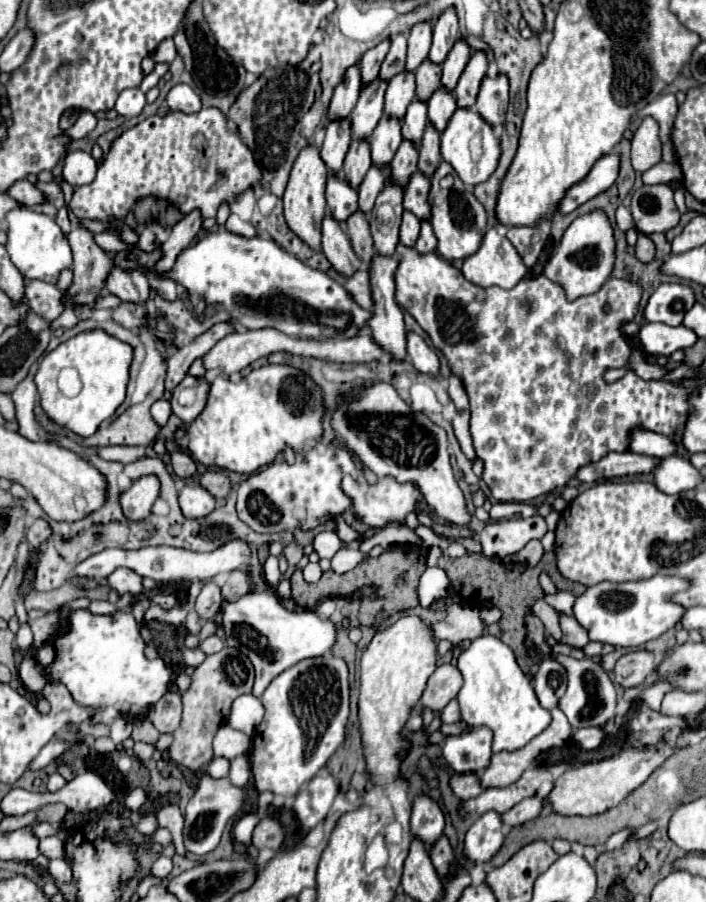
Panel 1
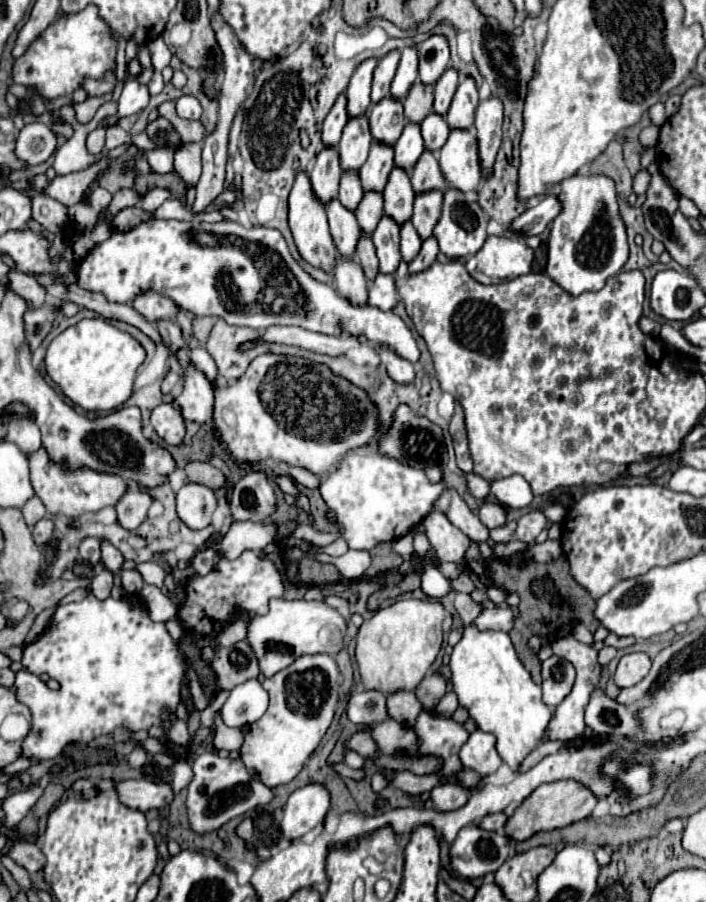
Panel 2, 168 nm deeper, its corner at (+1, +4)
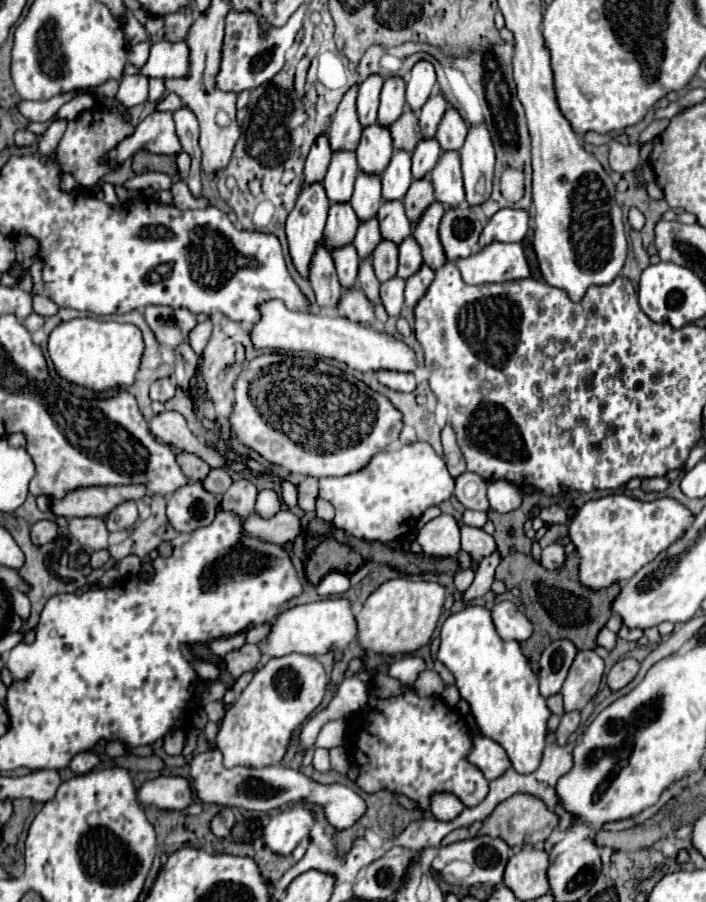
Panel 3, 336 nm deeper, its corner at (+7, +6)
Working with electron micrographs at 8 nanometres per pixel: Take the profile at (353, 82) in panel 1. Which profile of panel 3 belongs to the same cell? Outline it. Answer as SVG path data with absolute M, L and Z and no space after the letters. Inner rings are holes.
M321 136L309 156L307 156L307 162L305 162L305 184L315 184L315 182L321 182L325 178L325 172L327 172L327 166L329 166L329 156L331 156L331 150L329 150L329 140L327 136Z

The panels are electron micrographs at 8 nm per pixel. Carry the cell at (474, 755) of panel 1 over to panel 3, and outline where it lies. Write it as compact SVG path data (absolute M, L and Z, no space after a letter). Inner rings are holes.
M487 736L473 738L473 750L469 754L469 762L475 764L487 780L499 778L505 770L511 768L511 760L505 750Z

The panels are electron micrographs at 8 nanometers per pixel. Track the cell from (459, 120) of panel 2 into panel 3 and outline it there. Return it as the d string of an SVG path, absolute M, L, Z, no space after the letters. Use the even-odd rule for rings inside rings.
M447 108L441 124L439 124L439 130L437 130L437 142L441 146L443 152L449 152L449 150L461 150L463 142L465 142L465 136L467 136L467 124L463 122L463 118L459 116L459 112L455 108Z

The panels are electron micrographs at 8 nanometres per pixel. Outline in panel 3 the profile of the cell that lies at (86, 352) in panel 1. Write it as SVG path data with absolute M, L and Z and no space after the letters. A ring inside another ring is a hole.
M75 318L59 324L49 334L49 356L59 376L79 386L91 388L95 394L117 386L131 386L135 380L135 372L141 364L143 350L143 336L135 324Z

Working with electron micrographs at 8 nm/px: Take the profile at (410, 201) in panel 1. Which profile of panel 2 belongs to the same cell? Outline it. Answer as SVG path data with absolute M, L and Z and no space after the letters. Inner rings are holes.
M427 190L427 194L415 196L411 222L423 240L433 234L433 226L441 214L441 202L443 202L441 190Z

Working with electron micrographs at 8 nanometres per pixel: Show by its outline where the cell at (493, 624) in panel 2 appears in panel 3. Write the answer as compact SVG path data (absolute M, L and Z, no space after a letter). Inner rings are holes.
M497 602L493 608L493 622L503 640L525 642L533 634L533 624L513 602Z

